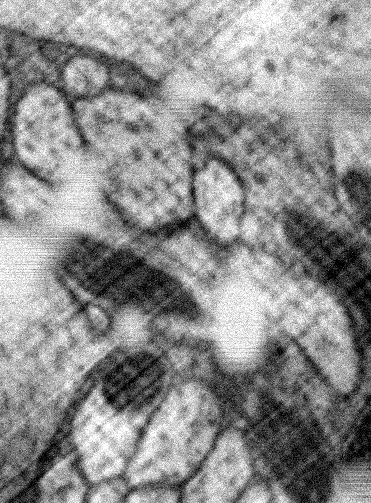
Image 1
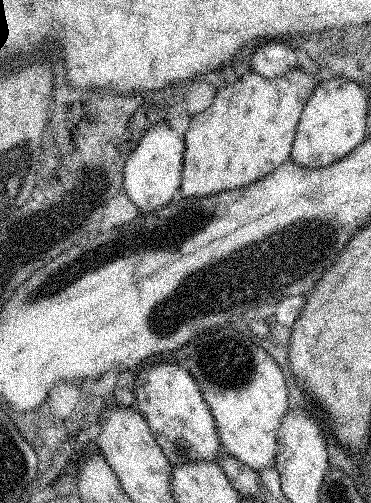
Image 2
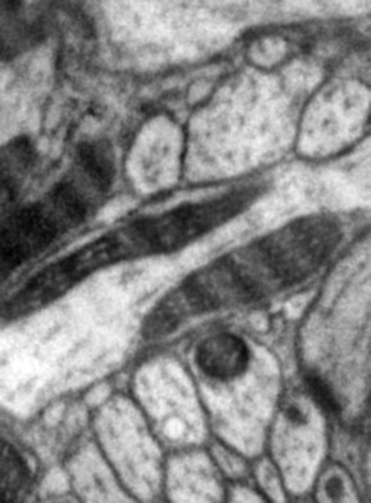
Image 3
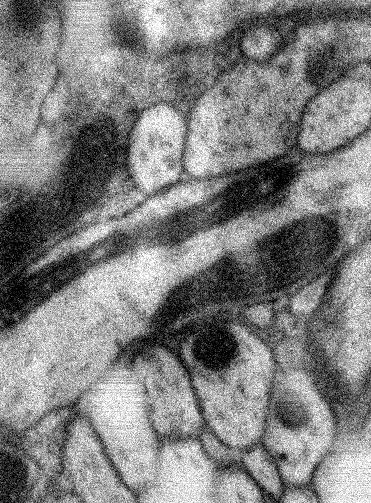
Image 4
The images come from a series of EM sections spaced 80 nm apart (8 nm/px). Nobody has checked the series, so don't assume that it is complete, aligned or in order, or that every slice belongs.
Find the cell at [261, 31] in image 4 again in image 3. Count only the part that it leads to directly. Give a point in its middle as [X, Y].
[268, 50]

